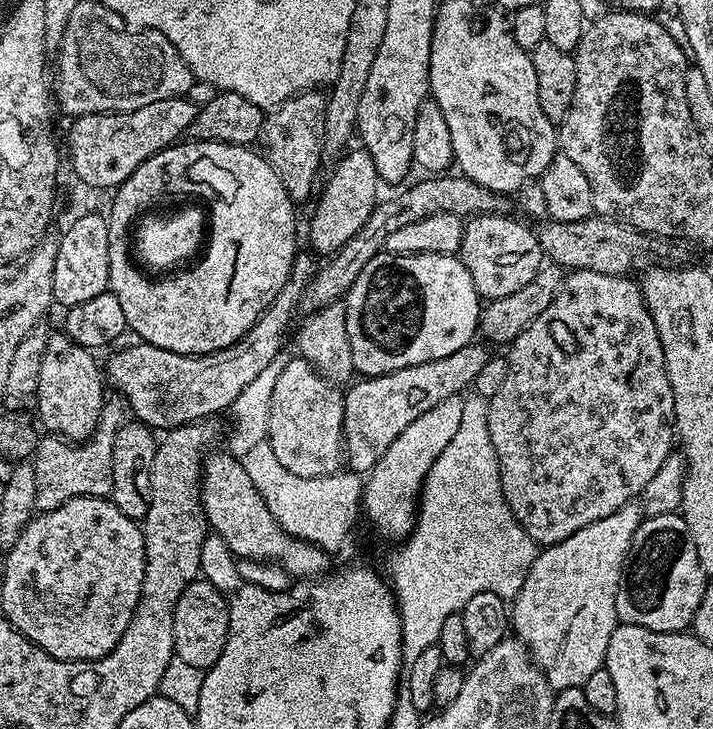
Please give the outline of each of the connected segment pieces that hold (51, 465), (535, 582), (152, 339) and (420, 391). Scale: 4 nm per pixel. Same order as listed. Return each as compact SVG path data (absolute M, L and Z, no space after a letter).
M105 399L98 426L88 440L73 442L51 434L39 437L34 453L34 490L36 507L40 512L54 510L79 496L111 497L114 486L114 438L121 426L126 423L125 401L115 399Z
M633 502L622 506L614 514L610 514L610 518L602 518L598 522L594 522L590 526L586 526L582 530L578 530L574 534L570 534L570 538L566 538L557 544L549 544L537 555L535 562L530 566L530 570L526 574L526 578L522 582L522 590L518 590L515 600L510 604L510 628L514 633L515 639L520 640L527 646L528 653L532 656L533 664L544 671L544 677L548 679L548 685L553 690L561 688L583 688L586 678L590 678L590 674L594 674L594 670L604 667L604 659L606 658L606 650L610 646L610 634L617 631L618 621L616 618L616 595L618 594L618 586L620 585L620 575L622 574L622 566L624 565L624 556L628 553L630 542L634 538L634 534L638 530L642 513L639 503Z
M189 139L188 144L185 142L177 142L171 144L168 148L163 148L160 152L154 153L150 158L146 158L146 162L142 162L142 166L138 166L138 170L134 170L134 174L130 174L130 178L126 178L126 182L122 182L120 187L115 189L116 196L110 201L110 207L114 209L114 214L106 214L107 218L114 218L114 230L120 230L122 226L128 226L132 223L136 212L140 212L150 198L163 194L164 191L182 191L182 192L204 192L209 196L215 207L216 220L216 240L212 240L212 252L208 255L208 260L204 260L201 268L196 268L196 272L192 272L192 276L180 276L180 280L172 280L172 284L147 284L145 280L140 280L140 284L132 284L132 290L110 290L114 294L114 298L118 298L118 303L122 305L122 314L126 314L126 322L131 331L136 331L141 341L146 344L153 344L162 350L170 350L178 354L186 354L187 356L204 356L207 352L217 352L226 346L230 346L234 342L238 342L244 335L252 329L258 322L258 318L262 313L272 305L274 298L278 298L278 294L282 290L282 286L286 286L288 275L292 272L292 263L298 255L296 248L296 208L297 205L290 198L290 194L286 194L286 186L282 186L282 182L278 178L278 174L274 174L272 167L265 162L259 151L253 150L251 147L243 144L223 144L222 142L202 142L201 140Z
M479 343L467 344L454 354L446 354L446 358L434 358L434 362L406 366L406 370L394 370L385 376L357 379L347 389L349 392L343 393L344 455L347 467L357 474L371 472L382 454L390 450L390 442L394 442L394 438L398 438L398 434L402 434L402 430L414 422L414 418L422 418L426 410L438 406L438 402L446 402L446 398L460 396L463 388L471 389L482 366L486 366L490 359L489 349Z

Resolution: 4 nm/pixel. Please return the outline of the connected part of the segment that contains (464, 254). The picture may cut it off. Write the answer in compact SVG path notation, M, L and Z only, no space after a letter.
M511 215L473 216L464 225L464 237L460 243L458 259L470 270L476 292L485 301L506 298L514 290L522 290L530 278L540 273L542 249L540 237L524 224L511 220Z

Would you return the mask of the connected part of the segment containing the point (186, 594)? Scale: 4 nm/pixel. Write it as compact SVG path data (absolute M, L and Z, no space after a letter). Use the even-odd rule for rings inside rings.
M203 578L193 580L186 586L186 590L182 590L182 598L178 598L178 606L174 610L175 659L201 670L213 668L218 658L222 658L229 626L228 601L225 593Z

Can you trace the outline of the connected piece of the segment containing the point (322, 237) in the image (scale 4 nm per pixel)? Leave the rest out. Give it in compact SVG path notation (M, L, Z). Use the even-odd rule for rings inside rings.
M366 150L352 151L345 151L337 159L341 160L337 162L332 177L325 184L323 181L315 201L316 209L313 210L312 221L308 224L308 240L312 243L313 253L331 254L338 251L341 246L350 242L350 238L354 238L354 234L358 234L358 230L362 230L362 226L366 226L370 214L376 209L376 184L378 185L380 175L374 166L374 158L370 158Z

